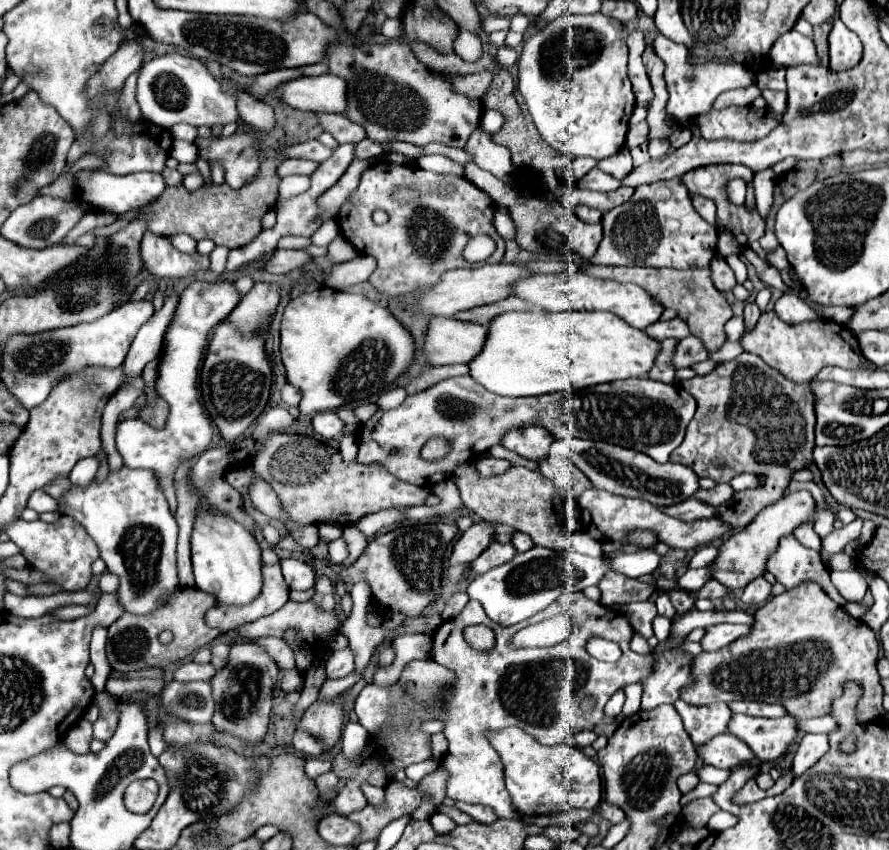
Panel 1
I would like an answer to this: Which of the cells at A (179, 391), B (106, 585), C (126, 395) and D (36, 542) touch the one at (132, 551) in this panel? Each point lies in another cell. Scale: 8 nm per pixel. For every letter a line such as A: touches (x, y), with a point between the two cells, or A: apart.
A: touches (155, 476)
B: touches (117, 576)
C: touches (116, 469)
D: touches (85, 530)

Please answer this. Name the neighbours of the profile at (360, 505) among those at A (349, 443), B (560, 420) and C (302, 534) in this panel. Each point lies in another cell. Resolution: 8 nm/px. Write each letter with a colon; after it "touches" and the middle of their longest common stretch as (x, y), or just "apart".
A: touches (342, 458)
B: touches (392, 474)
C: touches (302, 526)

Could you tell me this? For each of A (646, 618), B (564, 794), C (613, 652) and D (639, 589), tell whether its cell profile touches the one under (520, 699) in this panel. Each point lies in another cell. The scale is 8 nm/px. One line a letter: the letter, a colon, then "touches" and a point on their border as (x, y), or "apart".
A: touches (629, 618)
B: touches (501, 759)
C: touches (604, 639)
D: touches (607, 606)

